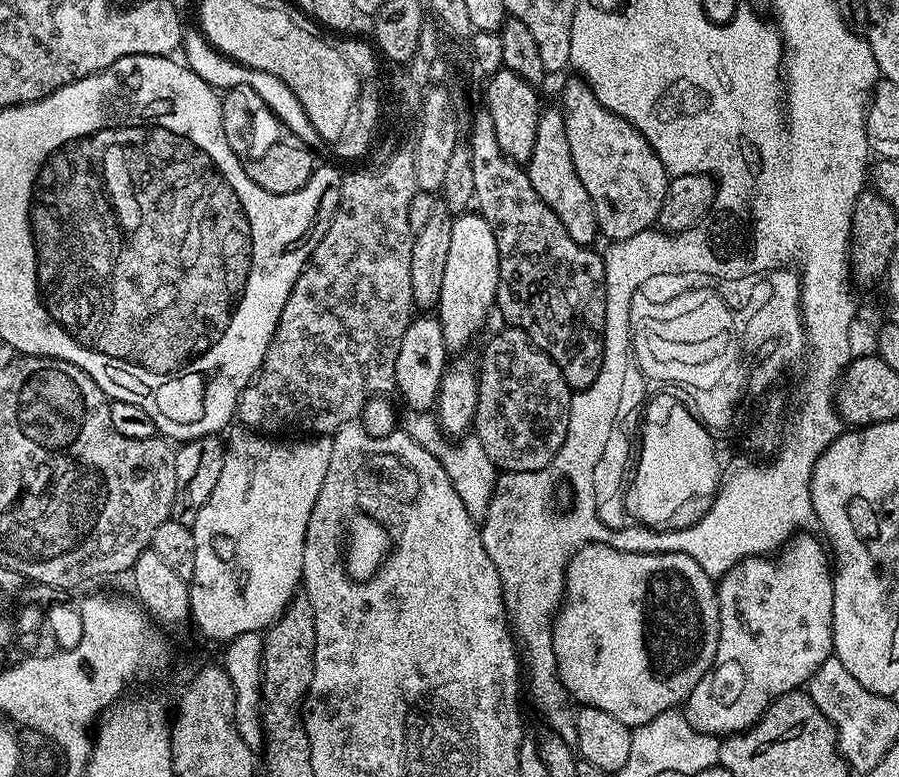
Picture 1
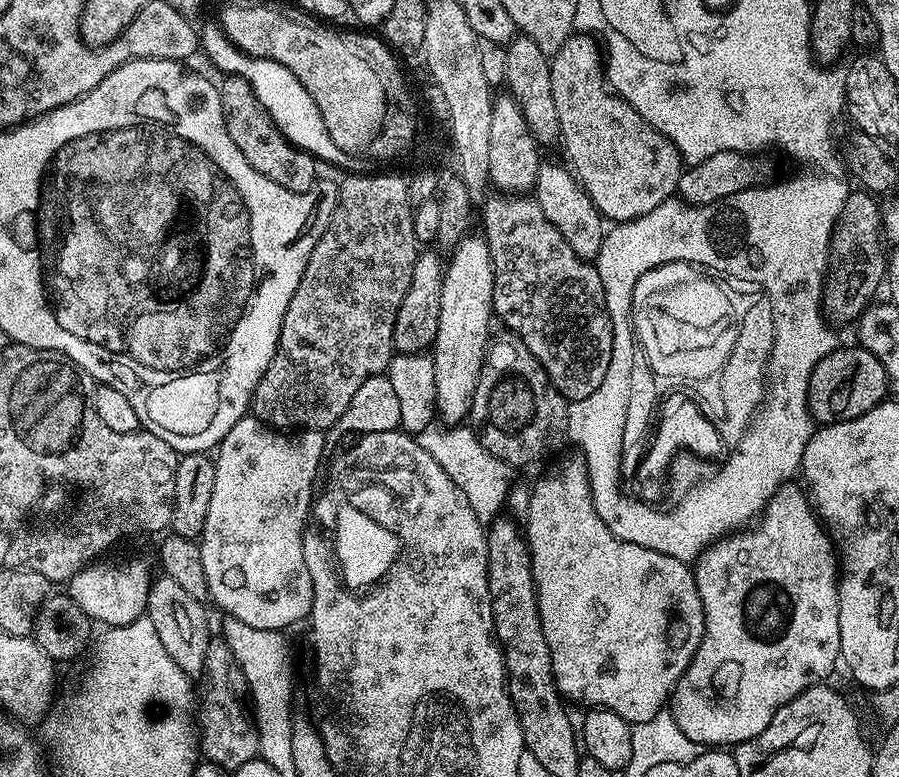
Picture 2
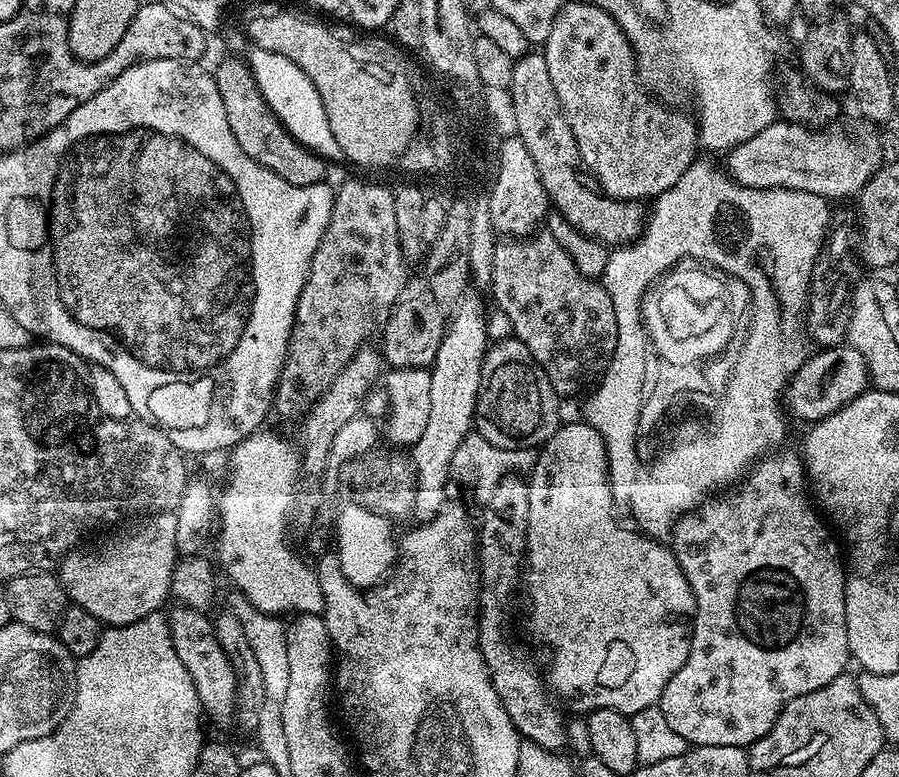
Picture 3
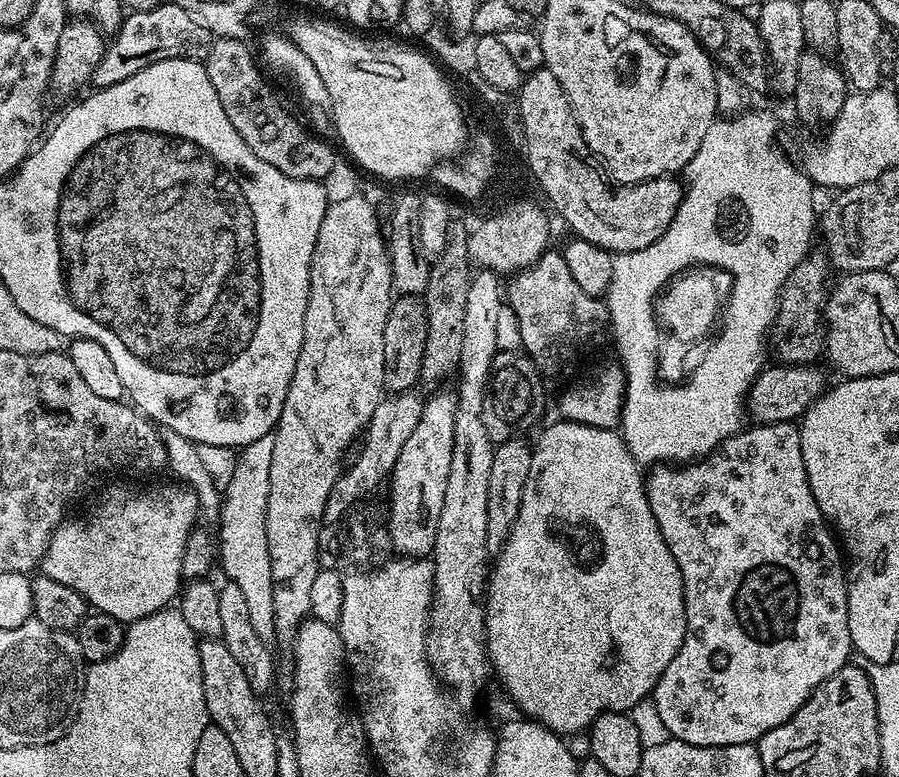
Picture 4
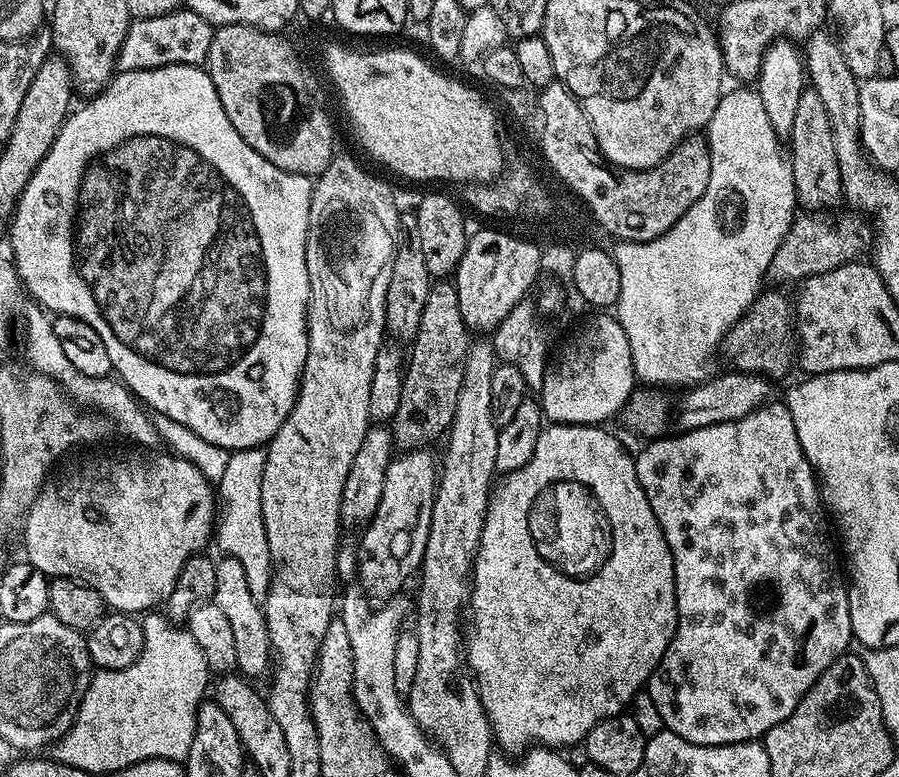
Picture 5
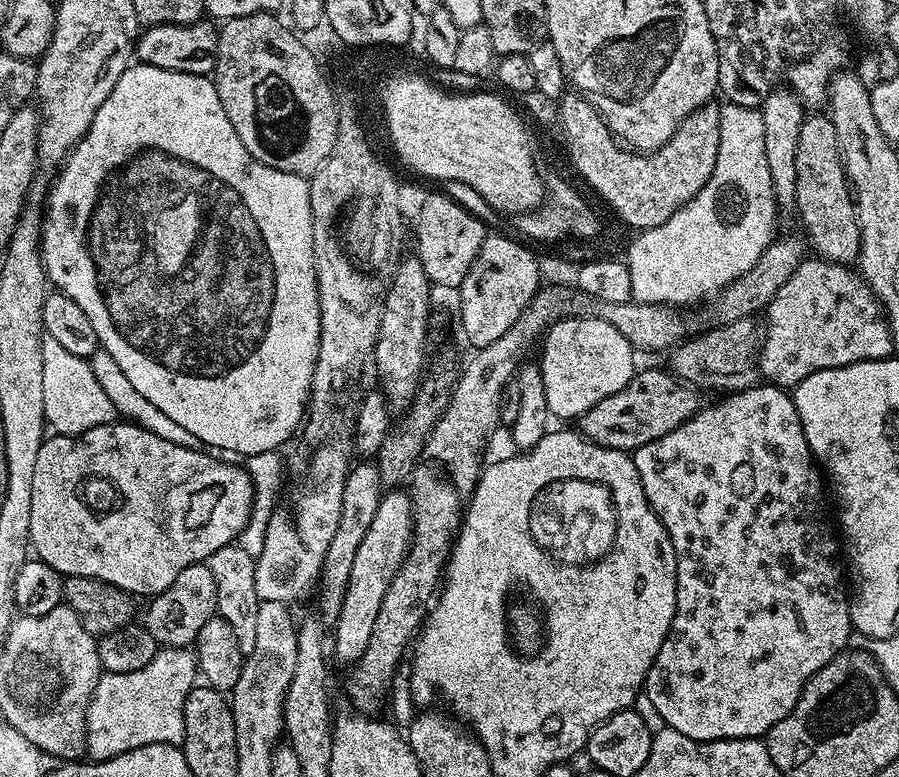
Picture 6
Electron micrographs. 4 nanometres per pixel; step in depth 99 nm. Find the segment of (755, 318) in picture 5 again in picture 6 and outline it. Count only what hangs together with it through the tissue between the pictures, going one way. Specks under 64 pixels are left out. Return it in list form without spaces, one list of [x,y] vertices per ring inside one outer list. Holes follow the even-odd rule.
[[[755,319],[720,322],[701,336],[689,335],[671,349],[670,371],[678,380],[697,389],[743,390],[761,379],[758,367],[758,324]]]

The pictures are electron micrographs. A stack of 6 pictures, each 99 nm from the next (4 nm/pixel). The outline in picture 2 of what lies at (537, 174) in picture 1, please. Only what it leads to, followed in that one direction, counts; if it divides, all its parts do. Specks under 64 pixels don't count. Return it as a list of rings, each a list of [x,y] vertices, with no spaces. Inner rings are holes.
[[[541,163],[534,189],[534,199],[538,202],[538,206],[542,206],[542,214],[546,214],[546,218],[550,218],[550,222],[554,224],[554,230],[558,230],[562,238],[566,238],[570,250],[574,250],[578,258],[592,262],[602,250],[606,221],[594,206],[590,194],[586,194],[580,181],[563,163],[561,164]]]

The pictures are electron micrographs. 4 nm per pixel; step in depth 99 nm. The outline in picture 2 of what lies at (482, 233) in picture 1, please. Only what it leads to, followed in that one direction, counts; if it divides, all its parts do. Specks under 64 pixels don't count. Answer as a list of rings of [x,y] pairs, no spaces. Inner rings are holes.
[[[469,234],[451,249],[447,257],[442,282],[442,310],[438,314],[438,334],[430,349],[434,362],[436,411],[448,426],[460,426],[469,419],[472,399],[484,365],[484,352],[488,349],[488,327],[494,324],[492,295],[494,270],[488,244],[483,235]]]

